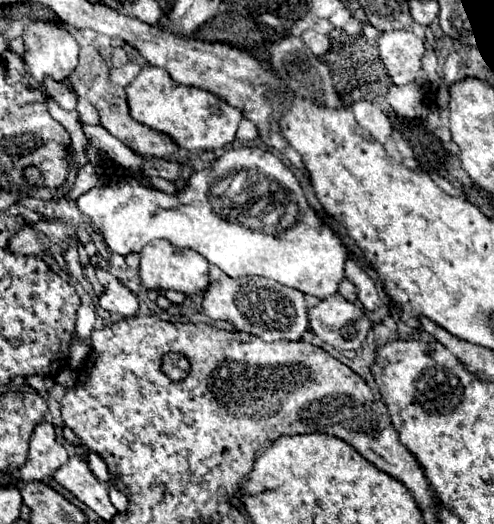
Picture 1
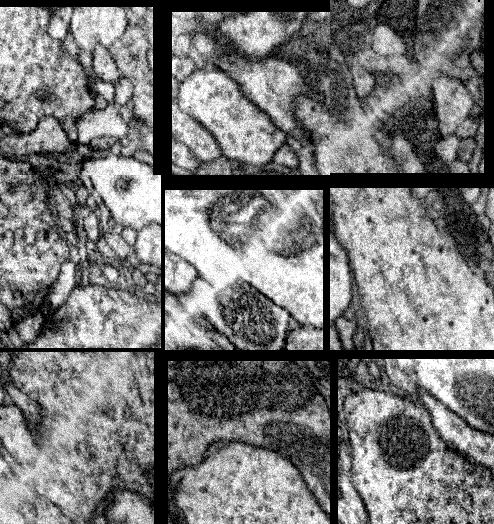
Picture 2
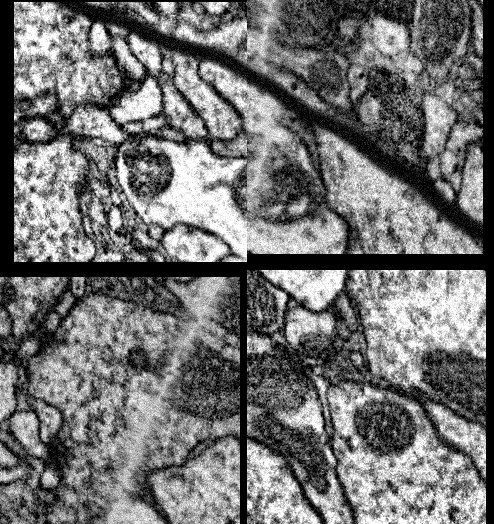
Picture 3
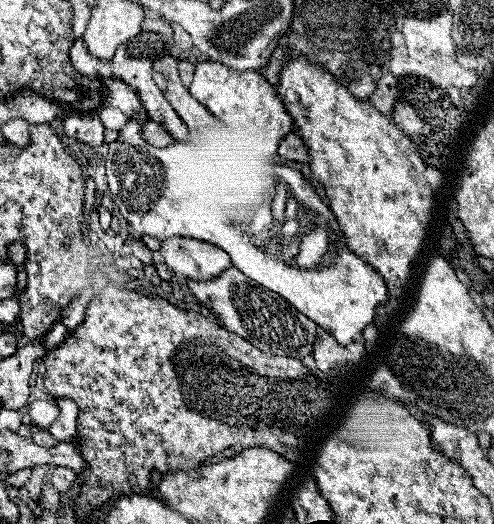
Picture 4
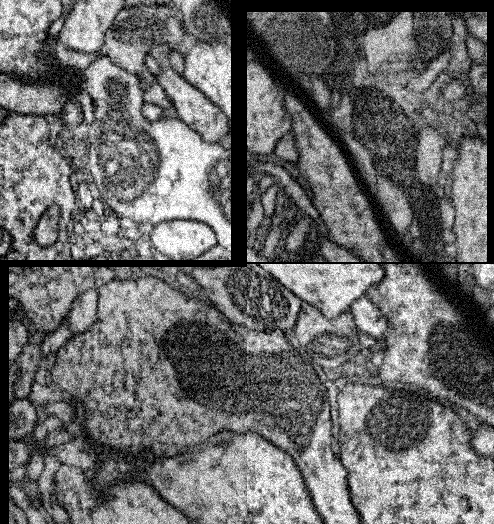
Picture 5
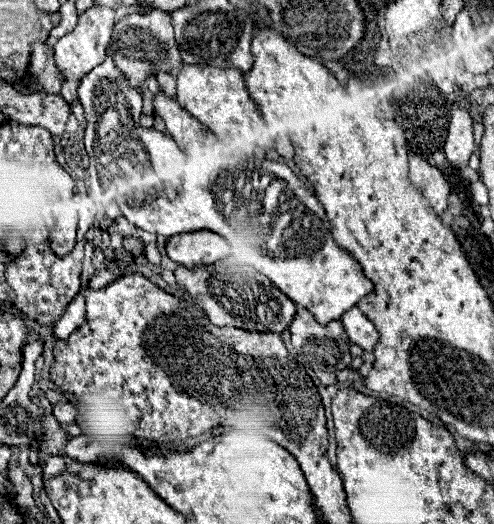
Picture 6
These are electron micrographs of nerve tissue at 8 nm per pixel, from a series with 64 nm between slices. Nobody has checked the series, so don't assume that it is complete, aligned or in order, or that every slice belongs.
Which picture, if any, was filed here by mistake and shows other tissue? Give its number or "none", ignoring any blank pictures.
none

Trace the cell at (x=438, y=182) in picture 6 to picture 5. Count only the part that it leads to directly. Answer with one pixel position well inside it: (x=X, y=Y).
(x=398, y=206)

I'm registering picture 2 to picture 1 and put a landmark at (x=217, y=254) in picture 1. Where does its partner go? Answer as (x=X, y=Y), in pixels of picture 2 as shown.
(x=209, y=268)

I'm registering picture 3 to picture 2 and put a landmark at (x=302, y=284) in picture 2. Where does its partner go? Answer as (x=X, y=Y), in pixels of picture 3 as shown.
(x=301, y=249)

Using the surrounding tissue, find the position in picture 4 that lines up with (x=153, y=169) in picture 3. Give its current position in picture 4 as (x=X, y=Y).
(x=144, y=177)

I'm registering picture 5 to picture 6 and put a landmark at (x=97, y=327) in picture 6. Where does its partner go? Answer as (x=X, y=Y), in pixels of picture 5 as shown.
(x=106, y=328)

